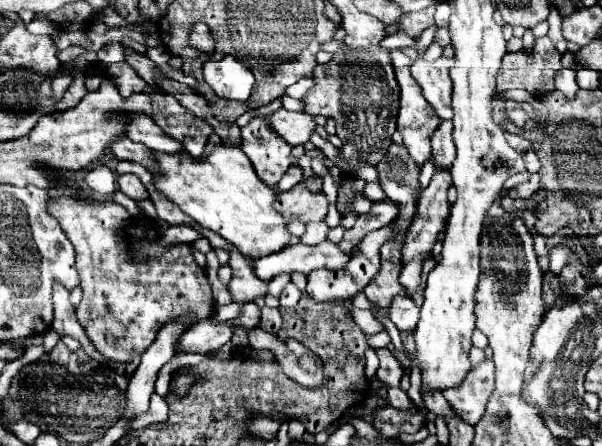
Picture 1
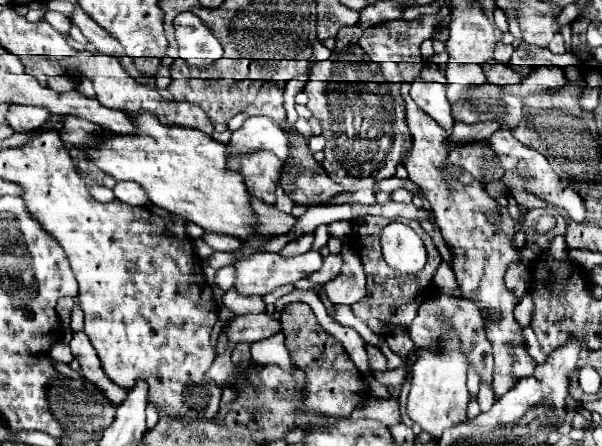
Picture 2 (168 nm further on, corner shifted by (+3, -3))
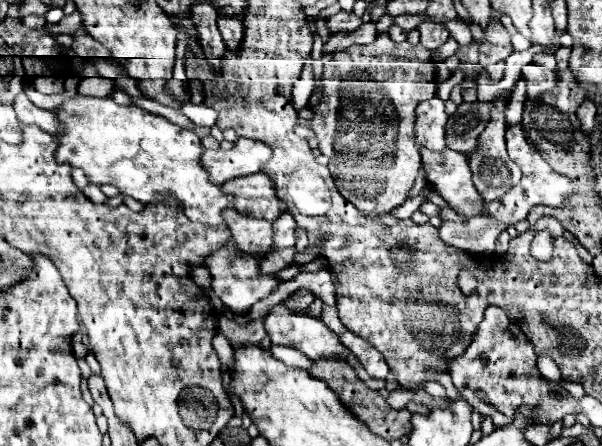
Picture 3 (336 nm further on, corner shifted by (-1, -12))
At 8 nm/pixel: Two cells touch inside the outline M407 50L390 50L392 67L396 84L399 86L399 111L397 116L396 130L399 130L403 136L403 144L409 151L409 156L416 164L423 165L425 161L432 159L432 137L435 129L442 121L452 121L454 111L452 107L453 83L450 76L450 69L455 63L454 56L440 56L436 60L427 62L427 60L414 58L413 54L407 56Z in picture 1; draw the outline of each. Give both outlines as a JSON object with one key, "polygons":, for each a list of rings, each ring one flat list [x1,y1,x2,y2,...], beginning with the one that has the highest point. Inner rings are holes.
{"polygons":[[[404,49,390,50,396,84,400,90,396,130,399,130,399,133,403,136,403,144,409,151,411,159,416,164,423,165,425,161,432,159,432,137,435,129,437,129,442,121,436,115,434,108,427,103,425,96,423,96,423,89,411,74,410,68,414,62,413,54,407,56,406,53,409,52]],[[440,56,430,62,414,58,410,68,413,78,423,89,427,103,434,108,441,121,451,122,454,117,450,69,455,61,454,56]]]}

